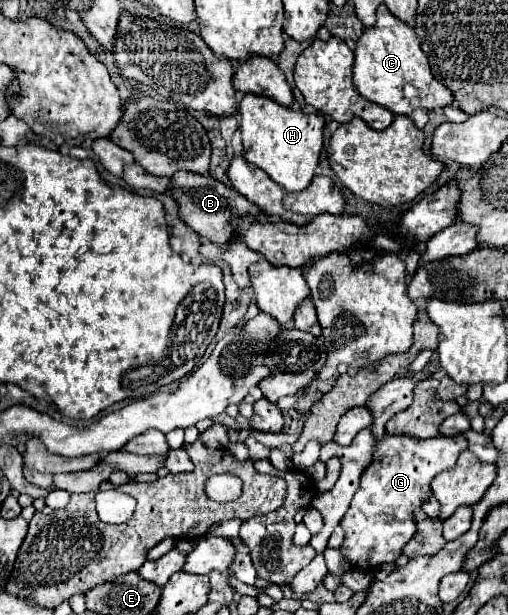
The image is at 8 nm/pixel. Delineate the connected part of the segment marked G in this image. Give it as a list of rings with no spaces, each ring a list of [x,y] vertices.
[[[462,433],[456,437],[432,439],[384,435],[376,443],[372,463],[364,469],[360,487],[342,519],[346,535],[340,551],[350,561],[352,569],[376,571],[380,565],[394,563],[402,555],[404,545],[416,533],[414,509],[422,507],[422,503],[432,495],[432,477],[444,469],[454,467],[458,455],[464,449],[468,449],[468,441]]]

